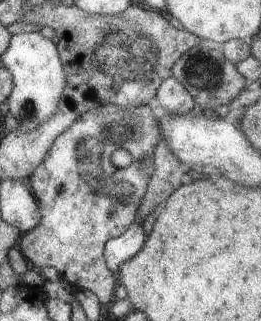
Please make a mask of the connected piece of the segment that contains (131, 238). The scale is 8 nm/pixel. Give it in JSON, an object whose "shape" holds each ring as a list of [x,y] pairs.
{"shape":[[[133,222],[118,238],[107,241],[104,245],[104,258],[107,267],[119,280],[119,266],[130,260],[145,243],[145,233],[143,232],[143,222],[139,224]]]}

